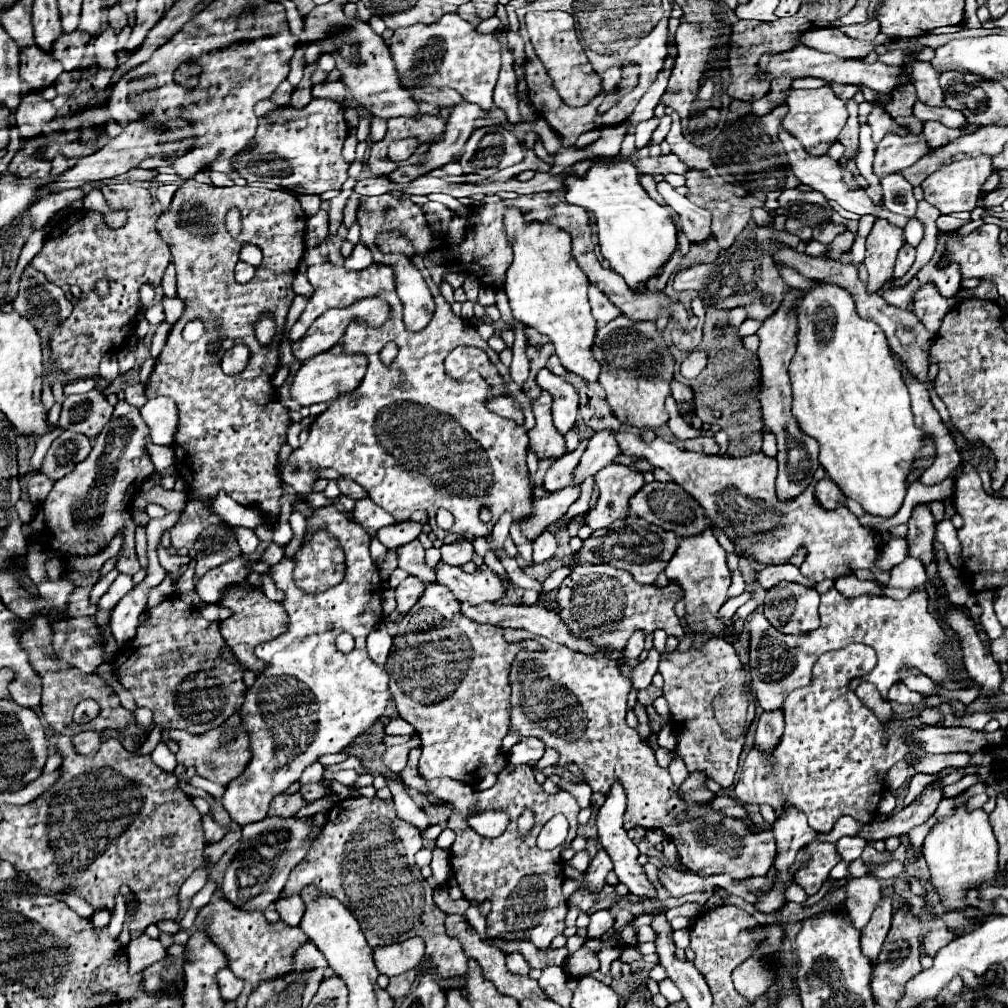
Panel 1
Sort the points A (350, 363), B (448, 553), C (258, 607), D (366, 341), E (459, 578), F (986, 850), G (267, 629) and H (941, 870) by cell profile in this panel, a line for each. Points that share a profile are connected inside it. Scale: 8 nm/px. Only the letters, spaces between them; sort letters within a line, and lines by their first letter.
A
B
C G
D
E
F H

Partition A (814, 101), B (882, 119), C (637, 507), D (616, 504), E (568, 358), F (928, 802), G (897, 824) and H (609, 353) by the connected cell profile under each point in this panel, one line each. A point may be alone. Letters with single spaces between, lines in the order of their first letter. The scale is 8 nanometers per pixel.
A
B
C
D
E
F G
H

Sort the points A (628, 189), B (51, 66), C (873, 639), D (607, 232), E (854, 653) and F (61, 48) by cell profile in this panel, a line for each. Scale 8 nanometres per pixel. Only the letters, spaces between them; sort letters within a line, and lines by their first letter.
A D
B
C
E
F

